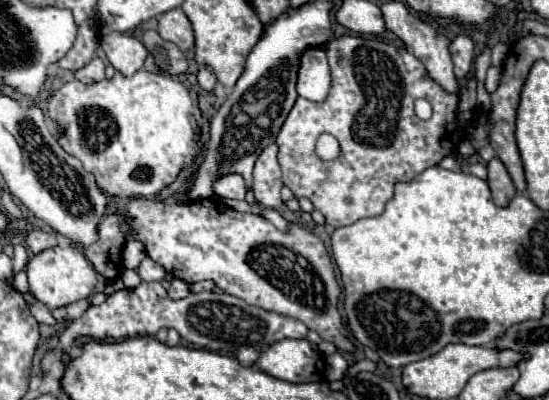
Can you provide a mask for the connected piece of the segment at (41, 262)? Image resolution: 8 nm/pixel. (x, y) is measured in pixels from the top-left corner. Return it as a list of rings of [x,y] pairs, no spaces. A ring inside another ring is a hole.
[[[73,245],[51,247],[51,249],[41,251],[39,255],[33,255],[29,259],[25,271],[29,275],[31,293],[35,295],[35,299],[39,299],[49,309],[65,307],[65,305],[71,305],[79,299],[91,297],[95,283],[97,283],[97,273],[95,273],[91,261],[83,255],[81,249],[77,249]]]

